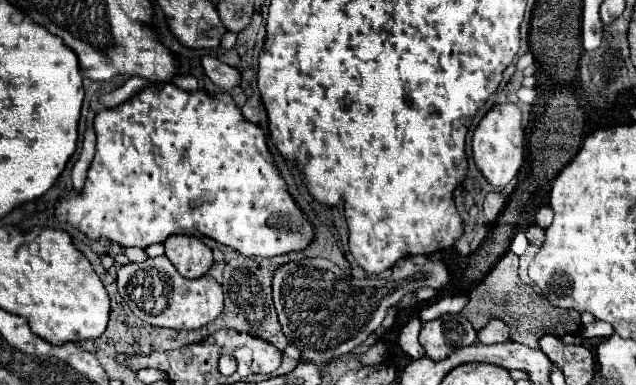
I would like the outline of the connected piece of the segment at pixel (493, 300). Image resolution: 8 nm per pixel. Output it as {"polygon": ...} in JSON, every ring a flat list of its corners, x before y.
{"polygon":[[507,251,491,269,491,273,487,273,485,279,469,293,469,303,461,313,471,321,471,325,479,331,489,323,489,317,497,317,509,325,511,341,523,343,533,349,539,349,539,339,543,335,563,337,569,333,579,333,581,315,577,311,561,311,549,305,549,301,545,301,545,297,533,291,533,287,519,281,517,267,519,267,519,257]]}

